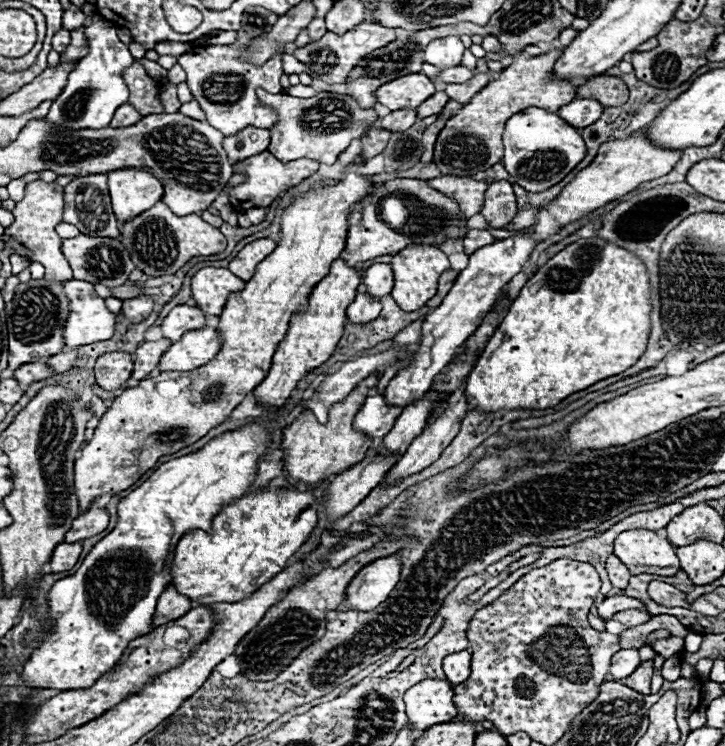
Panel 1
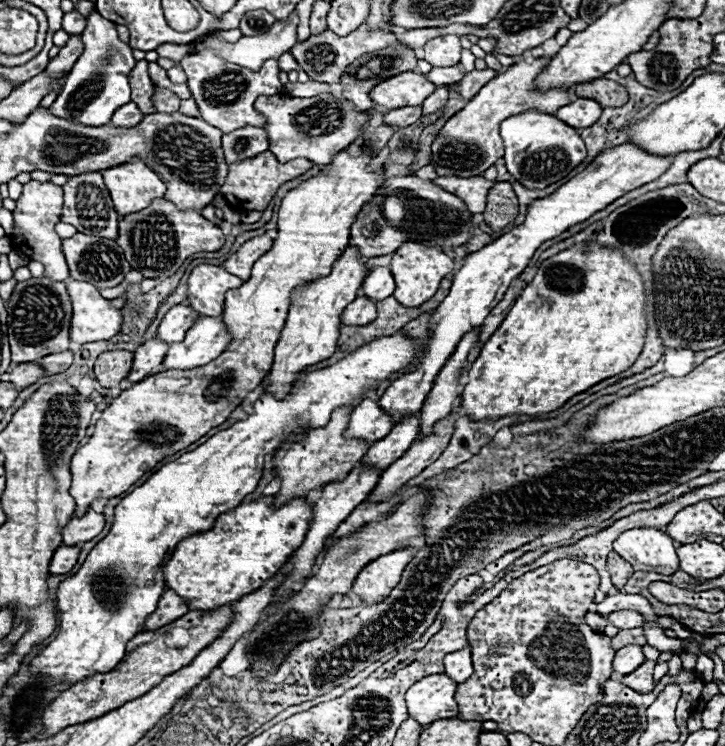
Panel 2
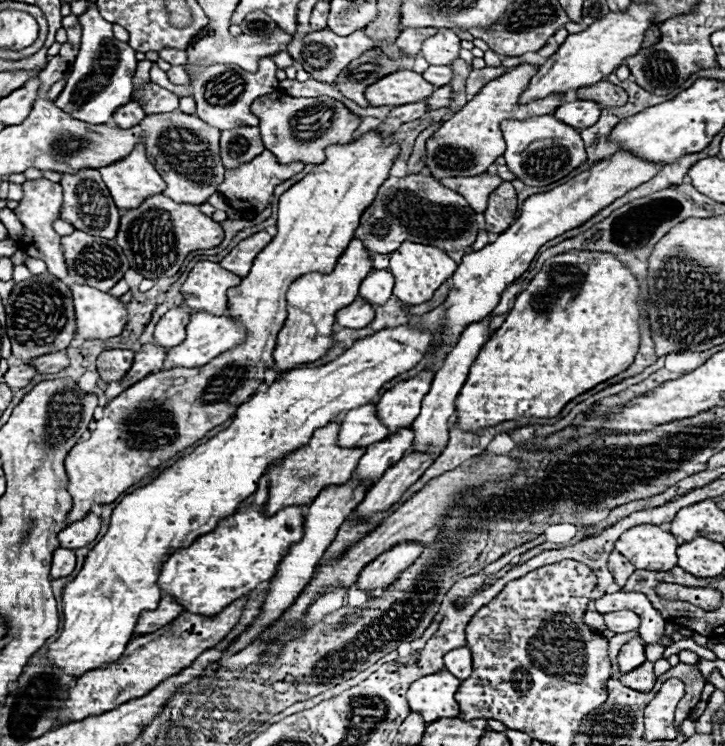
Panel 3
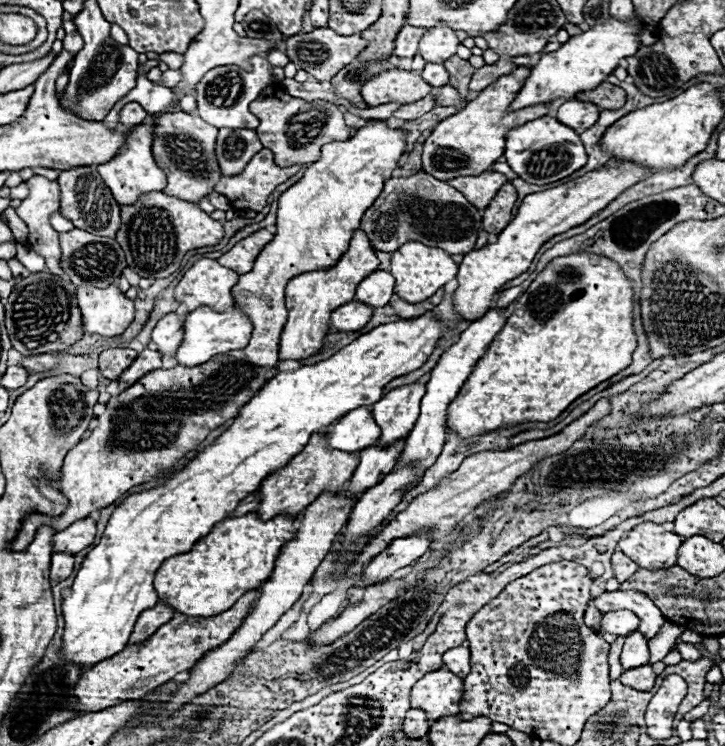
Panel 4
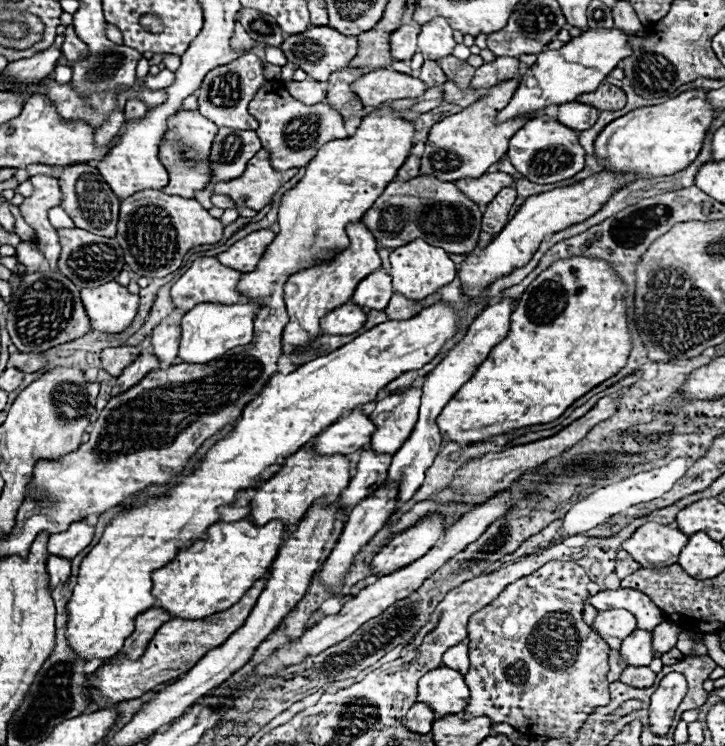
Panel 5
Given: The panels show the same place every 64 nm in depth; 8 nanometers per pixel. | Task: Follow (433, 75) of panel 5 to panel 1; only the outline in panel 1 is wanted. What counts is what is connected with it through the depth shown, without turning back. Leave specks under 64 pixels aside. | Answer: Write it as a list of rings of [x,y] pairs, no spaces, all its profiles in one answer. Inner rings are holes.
[[[456,66],[456,68],[446,68],[440,72],[440,82],[446,84],[462,84],[474,76],[474,70],[468,70],[466,66]]]

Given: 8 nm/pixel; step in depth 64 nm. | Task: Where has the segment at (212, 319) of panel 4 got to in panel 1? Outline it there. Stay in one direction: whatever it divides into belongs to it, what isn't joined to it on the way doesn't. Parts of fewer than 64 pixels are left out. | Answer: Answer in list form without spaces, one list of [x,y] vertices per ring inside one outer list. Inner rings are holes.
[[[206,326],[202,330],[186,332],[178,342],[174,342],[160,358],[160,372],[188,372],[208,364],[220,350],[220,338],[216,328]]]

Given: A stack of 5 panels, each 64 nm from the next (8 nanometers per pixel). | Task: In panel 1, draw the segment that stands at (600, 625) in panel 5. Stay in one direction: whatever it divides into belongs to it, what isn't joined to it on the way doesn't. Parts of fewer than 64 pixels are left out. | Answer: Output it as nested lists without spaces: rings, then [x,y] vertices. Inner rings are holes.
[[[632,608],[632,610],[624,610],[624,612],[614,614],[614,620],[622,622],[622,624],[626,624],[630,628],[634,628],[638,624],[648,622],[650,620],[650,612],[646,608]]]

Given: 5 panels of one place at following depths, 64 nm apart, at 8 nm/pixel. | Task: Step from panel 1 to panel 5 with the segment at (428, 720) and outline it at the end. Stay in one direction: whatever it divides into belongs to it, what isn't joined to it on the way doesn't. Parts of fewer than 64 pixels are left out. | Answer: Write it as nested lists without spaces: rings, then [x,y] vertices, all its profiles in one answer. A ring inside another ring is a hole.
[[[446,666],[426,672],[418,682],[416,702],[424,702],[436,714],[436,718],[450,712],[462,712],[468,698],[470,690],[464,684],[464,676]]]

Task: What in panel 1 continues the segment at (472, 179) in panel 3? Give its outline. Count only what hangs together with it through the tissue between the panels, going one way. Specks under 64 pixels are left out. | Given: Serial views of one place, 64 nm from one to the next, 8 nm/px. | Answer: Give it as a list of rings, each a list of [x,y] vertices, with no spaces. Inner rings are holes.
[[[440,176],[434,180],[428,180],[428,184],[430,188],[450,196],[452,200],[458,200],[458,206],[462,208],[466,218],[482,210],[482,196],[488,188],[488,184],[482,180],[460,178],[460,176]]]

